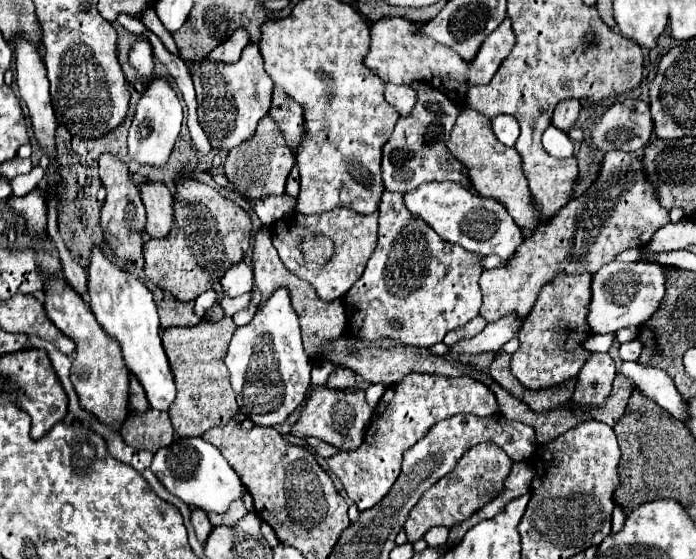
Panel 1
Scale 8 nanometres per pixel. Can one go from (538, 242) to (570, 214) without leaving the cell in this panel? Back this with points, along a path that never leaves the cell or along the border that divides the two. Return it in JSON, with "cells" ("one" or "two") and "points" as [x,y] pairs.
{"cells":"one","points":[[563,216]]}

